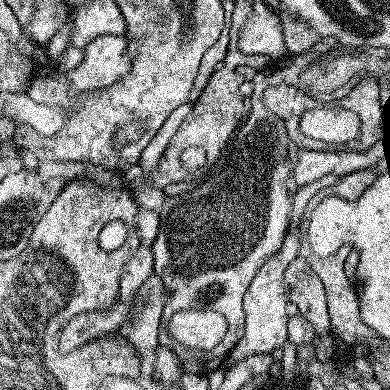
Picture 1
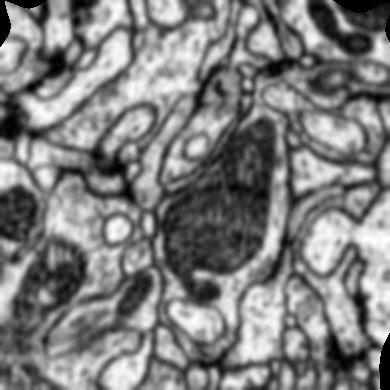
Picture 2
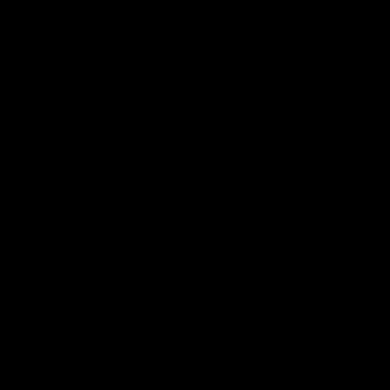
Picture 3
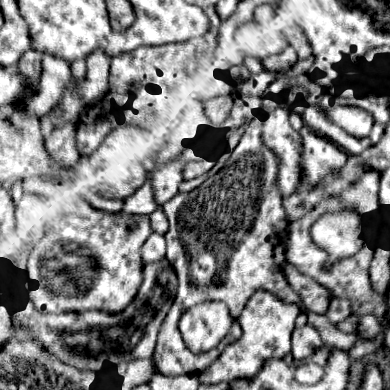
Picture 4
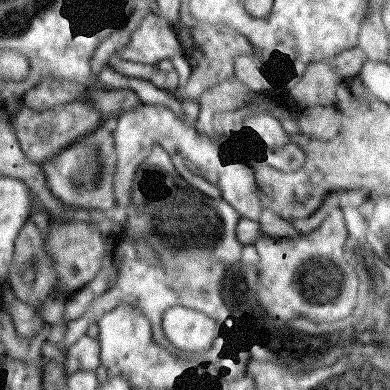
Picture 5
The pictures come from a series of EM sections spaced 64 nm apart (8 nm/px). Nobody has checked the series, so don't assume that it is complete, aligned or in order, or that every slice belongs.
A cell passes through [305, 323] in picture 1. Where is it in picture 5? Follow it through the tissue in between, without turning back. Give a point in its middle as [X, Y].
[83, 355]

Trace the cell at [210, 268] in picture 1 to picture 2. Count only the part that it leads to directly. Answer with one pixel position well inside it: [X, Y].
[210, 247]

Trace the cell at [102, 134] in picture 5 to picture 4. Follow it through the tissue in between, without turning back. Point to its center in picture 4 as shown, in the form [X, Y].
[321, 156]

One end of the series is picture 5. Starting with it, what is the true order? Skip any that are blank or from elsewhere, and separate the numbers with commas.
5, 4, 2, 1

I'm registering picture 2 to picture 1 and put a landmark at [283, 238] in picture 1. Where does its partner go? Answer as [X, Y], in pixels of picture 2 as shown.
[280, 250]

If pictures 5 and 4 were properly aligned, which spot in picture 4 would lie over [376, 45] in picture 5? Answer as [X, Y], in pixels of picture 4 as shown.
[0, 46]

